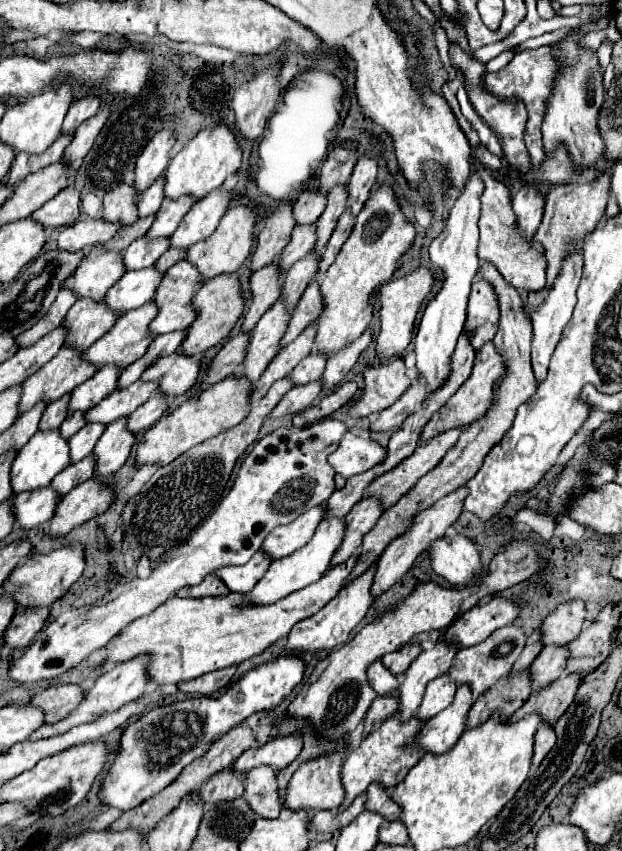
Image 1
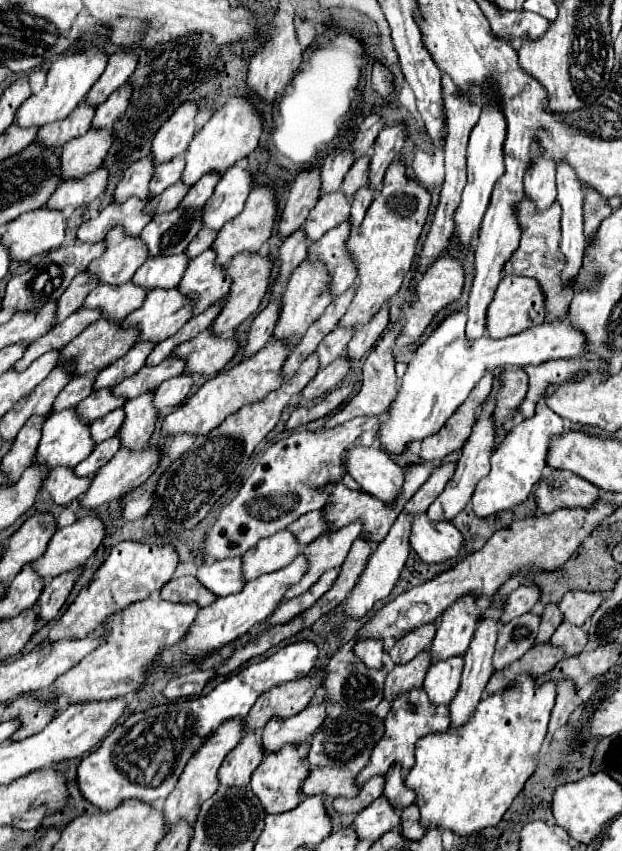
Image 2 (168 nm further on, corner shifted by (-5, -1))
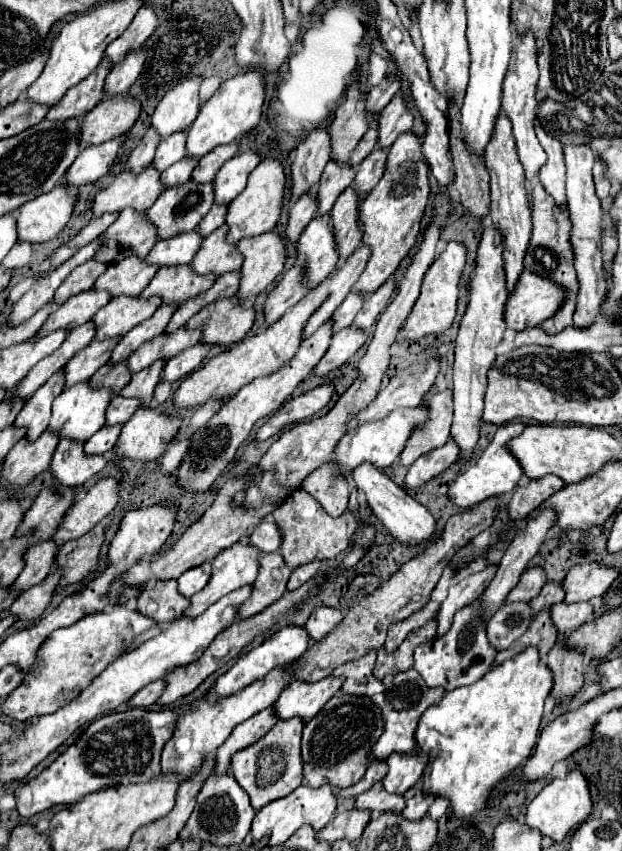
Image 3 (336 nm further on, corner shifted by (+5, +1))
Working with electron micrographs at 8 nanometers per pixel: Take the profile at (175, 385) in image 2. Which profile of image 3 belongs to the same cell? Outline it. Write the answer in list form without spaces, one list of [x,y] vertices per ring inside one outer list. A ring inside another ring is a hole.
[[[199,341],[197,345],[185,349],[183,353],[171,357],[167,363],[165,363],[165,369],[163,369],[163,379],[169,381],[169,383],[175,383],[179,381],[181,377],[187,377],[189,373],[193,373],[207,357],[211,345],[209,343],[203,343]]]

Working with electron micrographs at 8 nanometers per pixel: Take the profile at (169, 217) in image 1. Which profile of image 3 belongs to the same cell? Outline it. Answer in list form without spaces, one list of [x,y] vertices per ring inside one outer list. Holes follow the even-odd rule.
[[[235,141],[231,145],[219,145],[217,149],[213,149],[211,153],[207,153],[207,155],[203,155],[199,159],[199,165],[193,169],[193,177],[191,179],[197,181],[197,183],[211,181],[217,175],[217,171],[221,169],[221,165],[227,159],[231,159],[237,151],[239,151],[239,145]]]

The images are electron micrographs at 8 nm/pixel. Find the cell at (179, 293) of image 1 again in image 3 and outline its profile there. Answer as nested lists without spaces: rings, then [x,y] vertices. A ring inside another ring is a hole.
[[[221,225],[219,229],[215,229],[211,235],[203,239],[199,253],[191,261],[191,267],[195,269],[195,273],[223,275],[223,273],[241,269],[243,255],[237,251],[235,245],[227,243],[225,235],[227,235],[227,225]]]

